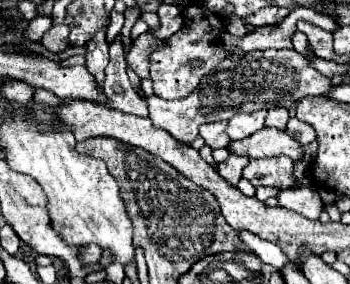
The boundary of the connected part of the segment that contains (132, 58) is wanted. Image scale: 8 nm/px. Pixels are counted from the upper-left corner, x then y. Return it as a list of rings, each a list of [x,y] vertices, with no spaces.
[[[143,33],[139,35],[133,43],[131,43],[131,51],[125,55],[127,65],[141,77],[149,77],[149,53],[153,51],[153,45],[161,43],[159,39],[155,39],[151,33]]]

